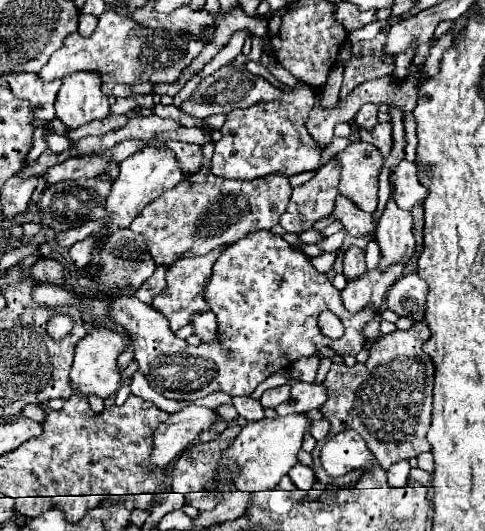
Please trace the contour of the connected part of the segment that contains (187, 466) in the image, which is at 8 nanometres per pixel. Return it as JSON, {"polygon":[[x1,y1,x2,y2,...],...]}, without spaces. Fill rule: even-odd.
{"polygon":[[229,425,215,441,199,441,185,449,173,465,172,491,181,494,186,494,187,491,205,491,205,483,215,475,219,467,221,451,227,449,239,433,239,425]]}

